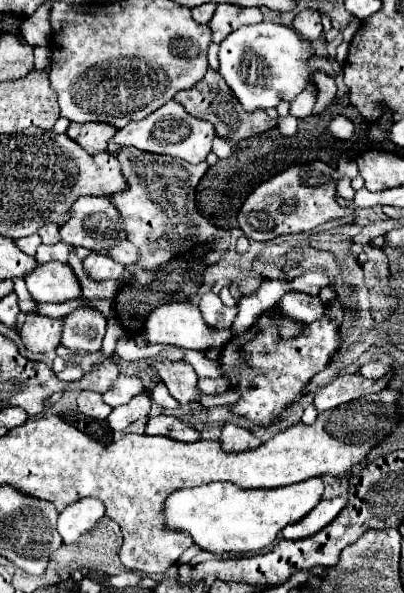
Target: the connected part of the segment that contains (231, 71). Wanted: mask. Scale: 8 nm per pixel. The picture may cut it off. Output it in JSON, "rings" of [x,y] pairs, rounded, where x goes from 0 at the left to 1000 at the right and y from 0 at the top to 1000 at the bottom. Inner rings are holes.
{"rings":[[[646,35],[636,42],[597,46],[547,69],[542,123],[606,187],[666,184],[686,180],[696,170],[725,174],[725,167],[755,153],[765,140],[780,143],[775,120],[760,113],[760,103],[775,93],[775,76],[745,66],[720,46]]]}

